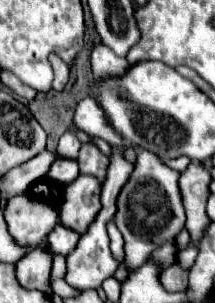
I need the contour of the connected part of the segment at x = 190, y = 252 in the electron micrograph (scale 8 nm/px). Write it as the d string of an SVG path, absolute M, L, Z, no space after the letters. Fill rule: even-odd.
M191 240L185 250L182 250L177 255L177 261L180 266L185 270L190 270L196 260L198 254L198 249L195 246L194 242Z

